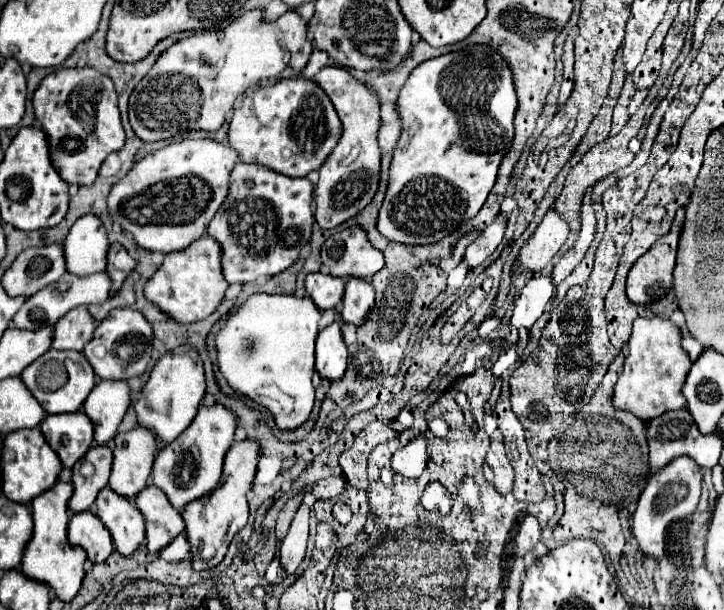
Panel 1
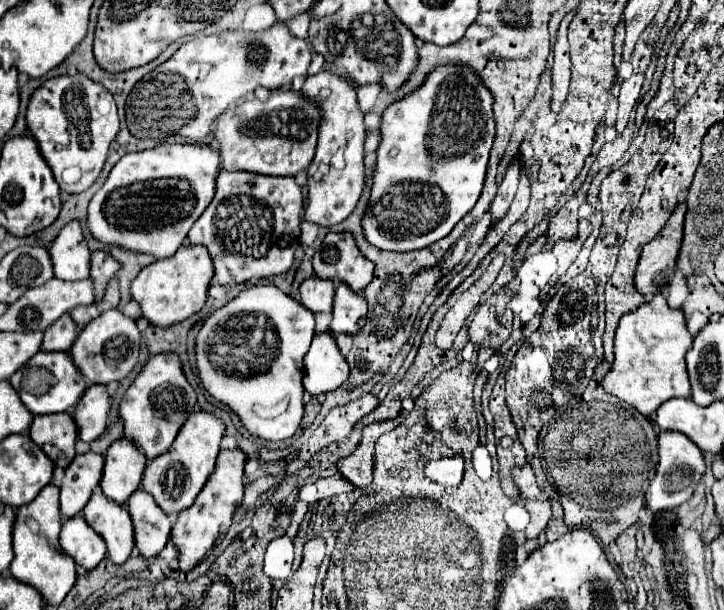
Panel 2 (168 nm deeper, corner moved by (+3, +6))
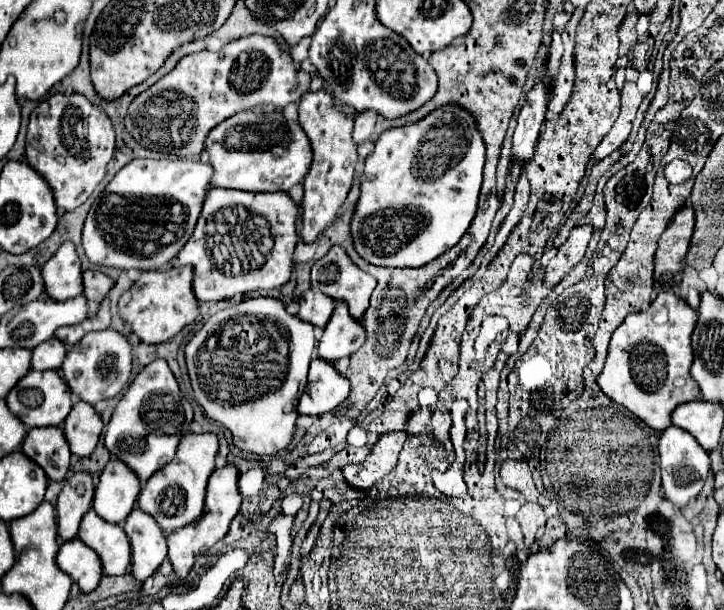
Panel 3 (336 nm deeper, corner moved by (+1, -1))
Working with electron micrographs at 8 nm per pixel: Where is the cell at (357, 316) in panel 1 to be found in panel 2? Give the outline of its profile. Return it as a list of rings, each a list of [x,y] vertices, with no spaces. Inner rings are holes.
[[[337,285],[333,303],[333,321],[329,325],[331,333],[357,333],[365,323],[367,301],[363,295],[353,293],[349,285]]]

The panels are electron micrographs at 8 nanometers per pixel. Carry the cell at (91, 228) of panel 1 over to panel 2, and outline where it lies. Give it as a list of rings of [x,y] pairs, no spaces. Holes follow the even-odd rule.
[[[81,221],[67,223],[49,247],[49,253],[55,277],[61,277],[65,281],[79,281],[89,277],[91,249],[87,247]]]

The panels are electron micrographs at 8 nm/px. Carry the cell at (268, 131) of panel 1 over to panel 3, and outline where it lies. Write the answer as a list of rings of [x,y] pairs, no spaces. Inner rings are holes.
[[[245,110],[227,118],[209,132],[205,150],[209,152],[209,162],[215,170],[209,186],[247,192],[287,192],[305,178],[313,160],[311,144],[303,134],[303,128],[297,122],[285,120],[281,110]]]

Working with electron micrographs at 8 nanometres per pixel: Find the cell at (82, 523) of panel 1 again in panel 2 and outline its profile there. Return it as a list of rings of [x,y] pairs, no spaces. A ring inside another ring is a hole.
[[[81,515],[71,517],[63,523],[59,543],[61,549],[85,569],[95,569],[105,557],[105,541],[101,541],[101,537],[97,537],[97,533],[85,525]]]

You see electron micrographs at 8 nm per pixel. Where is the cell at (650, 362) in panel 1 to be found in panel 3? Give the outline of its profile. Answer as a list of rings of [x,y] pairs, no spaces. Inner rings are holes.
[[[669,290],[669,292],[657,294],[657,298],[651,302],[651,306],[645,312],[629,314],[623,320],[623,324],[613,332],[605,366],[601,374],[597,376],[597,384],[605,396],[625,406],[629,412],[633,412],[637,418],[641,418],[647,426],[655,428],[657,432],[663,432],[665,428],[671,426],[671,412],[679,404],[693,402],[699,398],[699,386],[689,374],[689,368],[693,362],[691,334],[695,328],[695,320],[697,320],[697,312],[675,292]]]

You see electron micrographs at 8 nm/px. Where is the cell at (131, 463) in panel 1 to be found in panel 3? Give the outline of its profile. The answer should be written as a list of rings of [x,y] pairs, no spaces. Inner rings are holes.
[[[111,460],[99,476],[93,510],[111,524],[123,524],[135,508],[139,490],[139,478],[123,462]]]

